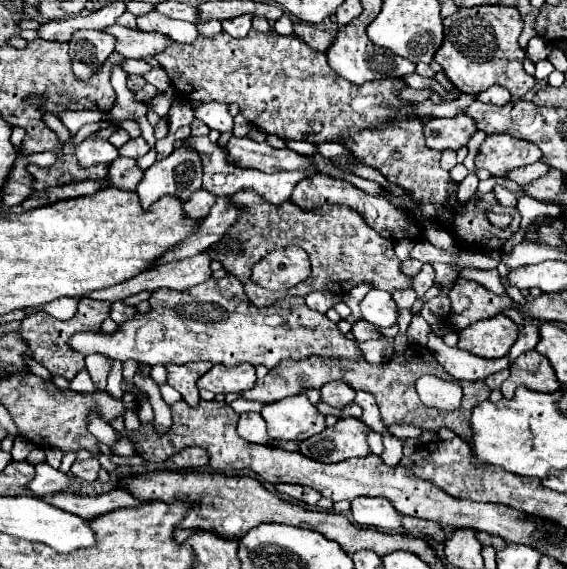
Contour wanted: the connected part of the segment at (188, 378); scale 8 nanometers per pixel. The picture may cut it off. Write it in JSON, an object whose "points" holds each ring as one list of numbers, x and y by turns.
{"points":[[210,361,186,363,186,365,166,365,168,385,172,385,184,397,184,401,194,407,200,401,196,381,198,381,198,377,202,377,210,369,212,369]]}

